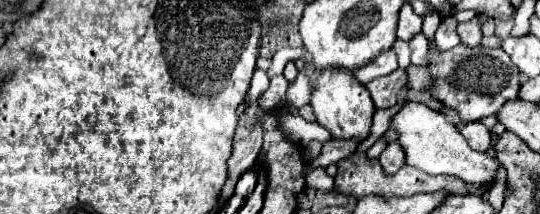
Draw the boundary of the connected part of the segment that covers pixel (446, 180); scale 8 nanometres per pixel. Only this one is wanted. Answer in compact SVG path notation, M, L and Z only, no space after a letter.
M353 154L349 158L343 158L337 162L339 172L335 176L335 186L337 192L341 194L353 194L355 198L359 196L367 196L367 194L381 194L381 196L411 196L411 194L419 194L419 192L435 192L435 190L443 190L447 194L473 194L473 196L483 196L487 190L481 184L467 184L457 176L427 176L425 172L419 172L417 168L411 166L403 166L399 172L395 174L385 174L379 160L369 160L365 154Z

